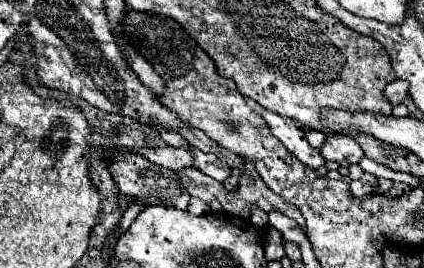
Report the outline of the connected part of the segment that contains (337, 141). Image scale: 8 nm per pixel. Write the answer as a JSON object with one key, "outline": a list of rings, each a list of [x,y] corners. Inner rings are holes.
{"outline":[[[350,135],[328,137],[320,153],[324,155],[326,161],[338,161],[338,163],[358,163],[364,157],[362,147]]]}

